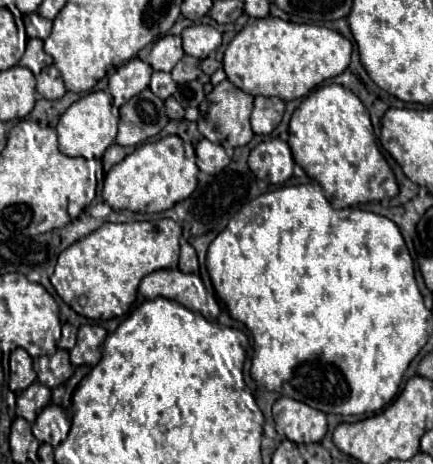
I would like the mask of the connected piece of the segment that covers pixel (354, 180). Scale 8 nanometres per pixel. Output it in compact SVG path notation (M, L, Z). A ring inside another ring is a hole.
M339 84L321 86L299 104L289 122L289 146L295 162L321 184L333 208L379 202L399 194L395 174L373 134L367 108Z

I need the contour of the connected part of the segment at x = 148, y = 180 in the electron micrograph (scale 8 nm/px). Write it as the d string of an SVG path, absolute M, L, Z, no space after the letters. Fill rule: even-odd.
M167 136L157 142L143 144L115 164L105 174L103 200L113 210L127 208L133 212L163 212L193 194L198 184L198 173L193 144L184 142L179 136Z

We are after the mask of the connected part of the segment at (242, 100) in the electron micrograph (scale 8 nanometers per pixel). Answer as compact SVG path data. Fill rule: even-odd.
M223 80L213 88L211 94L205 96L205 100L199 106L199 120L197 120L199 132L207 140L221 144L231 154L235 148L245 146L253 138L253 130L249 122L251 112L253 112L253 96L235 88L229 80Z

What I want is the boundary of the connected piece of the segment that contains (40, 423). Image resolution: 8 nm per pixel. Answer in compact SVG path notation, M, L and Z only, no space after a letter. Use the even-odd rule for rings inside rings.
M49 404L47 408L43 408L43 412L37 416L35 424L33 424L33 436L39 442L57 446L59 442L63 442L69 434L69 418L65 414L65 410L61 406Z

